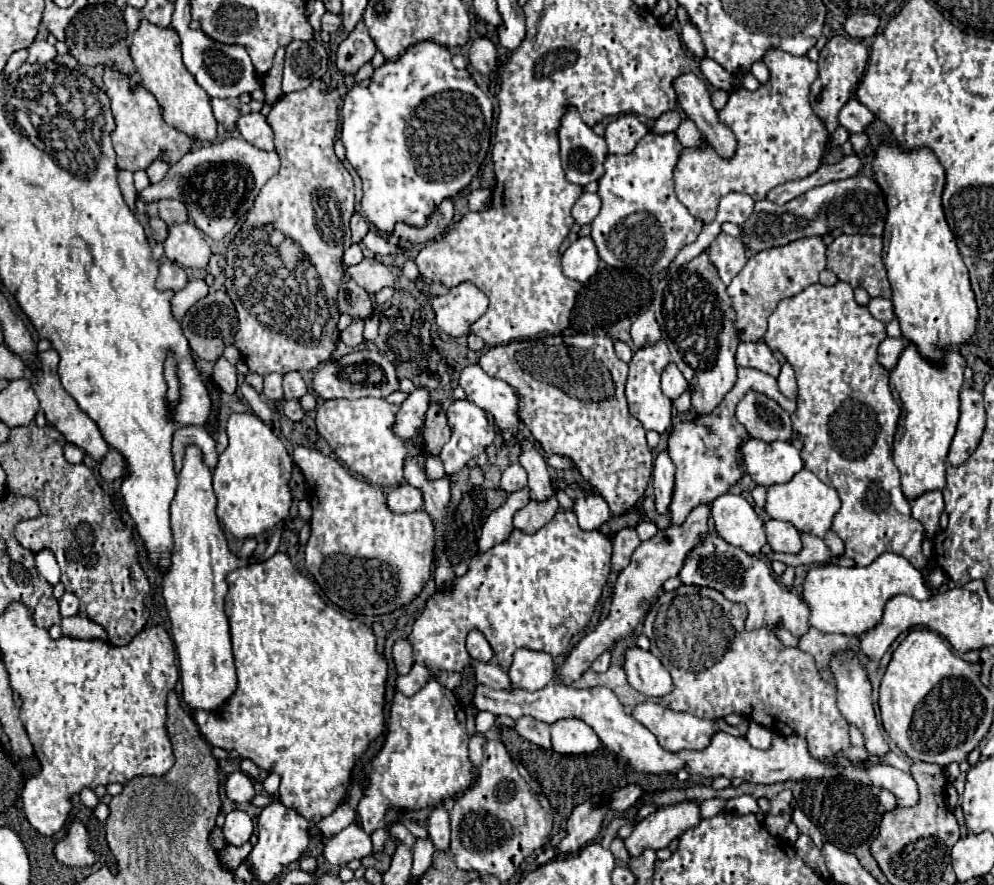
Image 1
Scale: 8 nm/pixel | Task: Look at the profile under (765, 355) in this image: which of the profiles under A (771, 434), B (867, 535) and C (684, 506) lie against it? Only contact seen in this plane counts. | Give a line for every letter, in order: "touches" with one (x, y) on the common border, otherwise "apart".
A: apart
B: touches (767, 345)
C: touches (758, 370)

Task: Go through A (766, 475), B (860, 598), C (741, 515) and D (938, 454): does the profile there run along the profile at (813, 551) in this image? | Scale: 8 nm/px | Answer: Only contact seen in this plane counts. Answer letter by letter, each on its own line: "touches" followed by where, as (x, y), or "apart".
A: apart
B: touches (820, 563)
C: apart
D: apart

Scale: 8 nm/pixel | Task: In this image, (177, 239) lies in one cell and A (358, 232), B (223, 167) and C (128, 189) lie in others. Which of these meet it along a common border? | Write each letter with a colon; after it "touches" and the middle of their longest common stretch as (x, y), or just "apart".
A: apart
B: touches (197, 227)
C: apart

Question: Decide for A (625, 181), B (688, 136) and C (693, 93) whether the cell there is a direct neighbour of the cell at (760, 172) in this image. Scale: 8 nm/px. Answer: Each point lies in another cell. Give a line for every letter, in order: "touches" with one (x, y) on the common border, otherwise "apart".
A: touches (677, 196)
B: touches (694, 146)
C: touches (733, 136)

